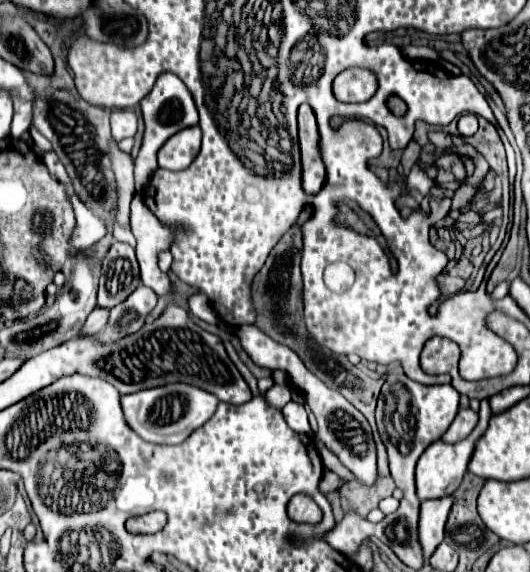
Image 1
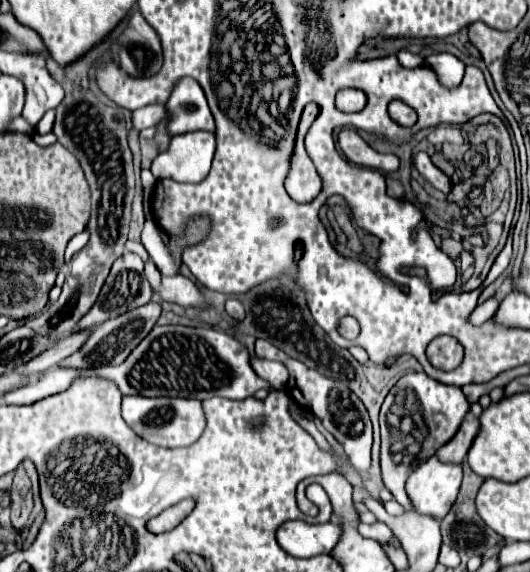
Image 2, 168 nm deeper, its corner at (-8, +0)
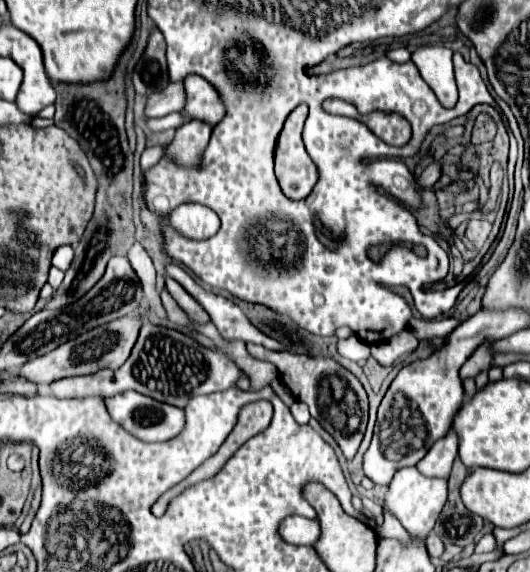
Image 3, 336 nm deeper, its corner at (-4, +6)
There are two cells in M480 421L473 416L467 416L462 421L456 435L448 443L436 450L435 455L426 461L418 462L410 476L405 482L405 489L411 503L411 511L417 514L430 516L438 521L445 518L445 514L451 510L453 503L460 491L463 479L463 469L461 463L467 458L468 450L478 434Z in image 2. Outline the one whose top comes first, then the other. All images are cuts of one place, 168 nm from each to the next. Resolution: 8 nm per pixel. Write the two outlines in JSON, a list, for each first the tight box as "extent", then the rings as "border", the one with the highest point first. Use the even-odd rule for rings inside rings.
[{"extent":[436,415,479,464],"border":[[[470,415],[467,416],[467,418],[462,421],[456,435],[454,435],[448,443],[436,450],[436,458],[438,458],[440,462],[447,464],[464,463],[468,455],[468,450],[470,446],[472,446],[472,442],[474,442],[474,438],[476,438],[479,429],[479,419]]]},{"extent":[405,455,463,521],"border":[[[436,455],[431,456],[426,461],[418,462],[415,470],[410,473],[405,482],[406,494],[411,503],[411,511],[442,521],[457,498],[462,479],[463,469],[461,464],[440,462]]]}]

